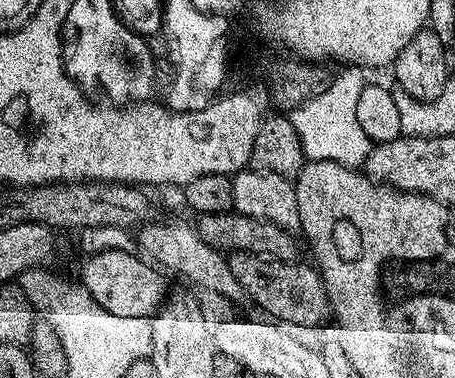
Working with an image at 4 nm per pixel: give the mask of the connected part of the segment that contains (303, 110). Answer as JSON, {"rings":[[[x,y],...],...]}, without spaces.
{"rings":[[[348,65],[335,75],[326,92],[290,111],[289,117],[303,145],[304,155],[313,162],[340,162],[352,168],[366,163],[373,149],[371,138],[357,118],[357,100],[365,85],[364,71]]]}

